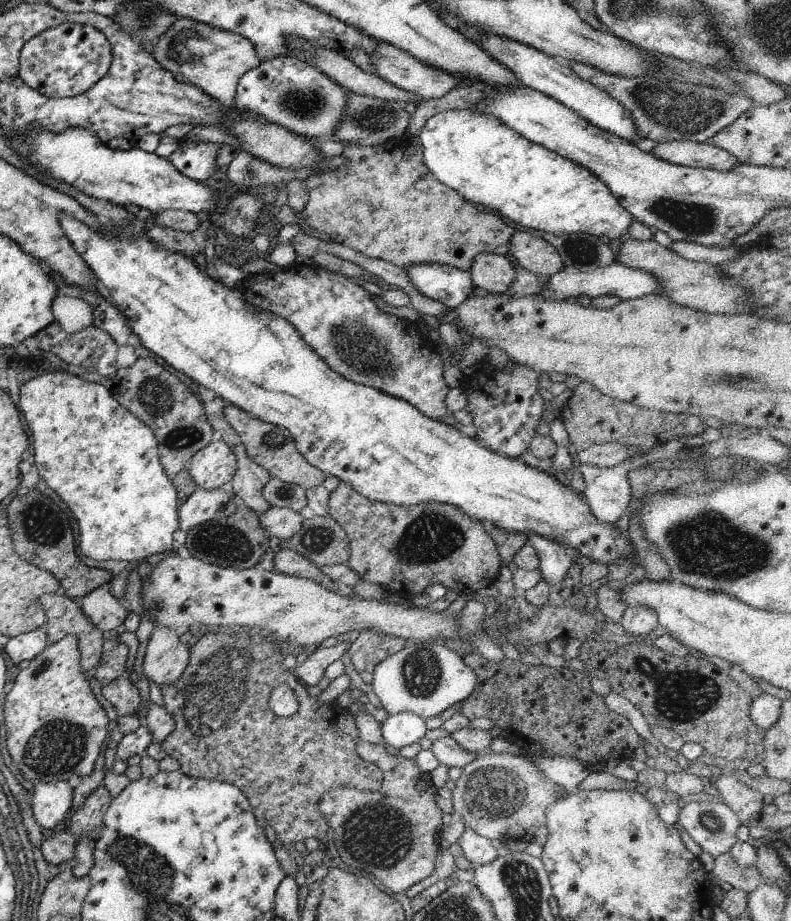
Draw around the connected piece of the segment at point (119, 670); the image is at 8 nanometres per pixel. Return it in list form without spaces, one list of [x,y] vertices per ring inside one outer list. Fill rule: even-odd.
[[[104,639],[103,651],[96,667],[95,678],[108,686],[112,681],[119,679],[126,670],[130,650],[120,640]]]

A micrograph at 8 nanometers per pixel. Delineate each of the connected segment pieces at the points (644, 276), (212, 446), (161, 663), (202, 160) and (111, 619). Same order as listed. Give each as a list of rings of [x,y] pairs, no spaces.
[[[615,261],[613,265],[593,270],[592,272],[572,271],[562,269],[560,272],[542,277],[545,280],[545,289],[538,294],[545,301],[572,301],[577,302],[580,296],[585,296],[590,300],[604,295],[614,295],[622,300],[640,298],[641,296],[661,294],[659,282],[655,280],[653,274],[649,272],[633,269]]]
[[[215,438],[191,458],[189,473],[198,488],[216,490],[233,479],[236,469],[236,455],[228,444]]]
[[[155,626],[150,636],[143,671],[159,687],[177,681],[189,664],[190,646],[182,644],[180,637],[175,630],[160,626]]]
[[[188,143],[180,146],[167,159],[174,168],[192,180],[199,181],[210,178],[216,170],[215,158],[217,143]]]
[[[102,587],[80,598],[83,613],[98,627],[105,635],[116,626],[120,626],[128,615],[127,606],[124,601],[117,600],[109,591]]]

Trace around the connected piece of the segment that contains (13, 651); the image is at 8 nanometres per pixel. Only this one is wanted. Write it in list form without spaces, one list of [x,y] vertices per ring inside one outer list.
[[[40,627],[35,631],[11,637],[4,650],[14,664],[22,666],[48,646],[47,632],[47,628]]]

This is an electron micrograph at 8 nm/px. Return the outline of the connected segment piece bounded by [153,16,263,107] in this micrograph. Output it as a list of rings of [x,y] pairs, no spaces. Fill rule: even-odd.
[[[184,16],[179,18],[153,47],[153,57],[159,65],[167,68],[174,76],[178,72],[184,74],[188,83],[200,87],[201,91],[227,107],[235,101],[240,77],[263,63],[256,54],[256,47],[245,36]]]

